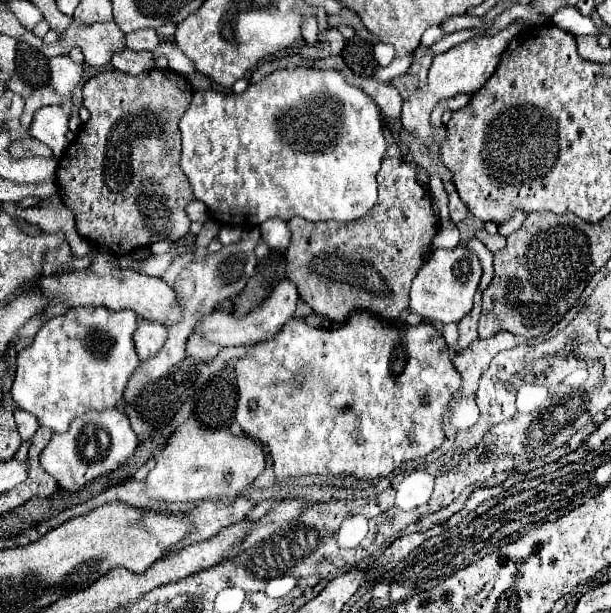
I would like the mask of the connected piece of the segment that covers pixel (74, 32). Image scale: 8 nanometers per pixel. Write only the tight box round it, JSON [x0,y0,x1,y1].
[53,21,125,67]

